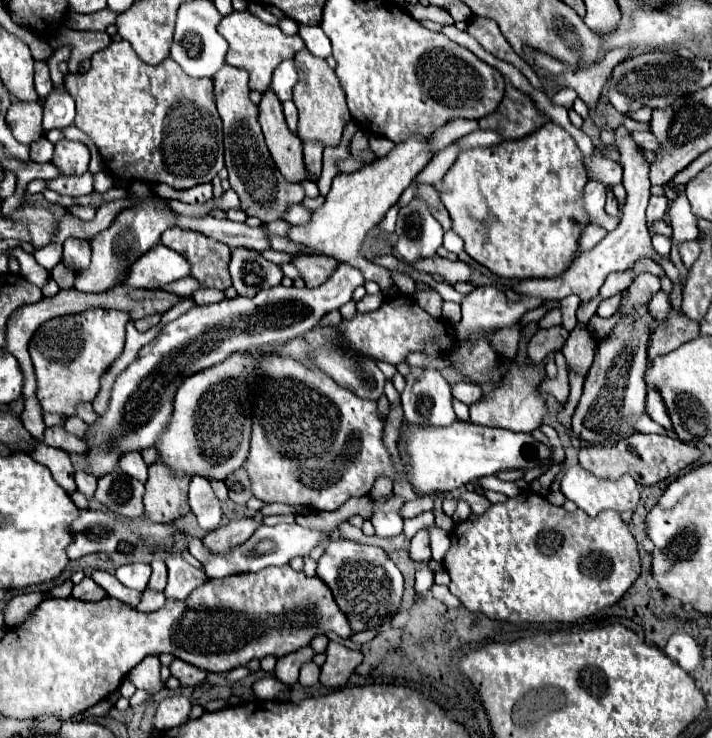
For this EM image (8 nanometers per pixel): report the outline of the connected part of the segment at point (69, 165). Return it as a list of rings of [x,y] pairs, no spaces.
[[[60,139],[56,143],[52,163],[56,167],[60,167],[62,173],[66,173],[66,175],[82,175],[82,173],[88,171],[90,151],[88,151],[88,147],[84,143]]]

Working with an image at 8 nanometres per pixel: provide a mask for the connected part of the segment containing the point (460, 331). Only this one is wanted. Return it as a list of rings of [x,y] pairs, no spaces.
[[[478,287],[476,291],[472,291],[470,295],[464,297],[462,301],[462,321],[456,325],[456,339],[464,341],[470,333],[474,331],[500,331],[500,329],[510,329],[514,325],[520,323],[520,319],[524,317],[524,313],[540,307],[544,303],[544,299],[540,297],[530,297],[530,295],[520,295],[520,301],[508,301],[506,295],[502,291],[498,291],[496,287]]]

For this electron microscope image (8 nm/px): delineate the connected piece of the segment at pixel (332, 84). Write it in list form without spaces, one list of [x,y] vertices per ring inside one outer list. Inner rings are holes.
[[[302,49],[294,57],[298,69],[298,83],[294,87],[294,105],[300,113],[298,137],[302,141],[320,141],[324,147],[336,147],[340,143],[342,131],[350,121],[350,111],[346,107],[344,89],[334,73],[334,69],[320,57]]]

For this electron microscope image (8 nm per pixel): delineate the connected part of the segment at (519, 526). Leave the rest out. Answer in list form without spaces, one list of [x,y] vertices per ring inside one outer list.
[[[520,493],[516,497],[510,497],[508,501],[504,503],[496,503],[492,505],[486,513],[482,515],[470,515],[464,523],[456,525],[450,533],[450,541],[452,541],[452,547],[450,551],[446,553],[444,557],[444,567],[450,575],[450,591],[452,595],[456,595],[462,605],[470,611],[480,611],[484,615],[488,615],[490,619],[498,619],[498,621],[510,621],[510,623],[552,623],[552,621],[560,621],[560,623],[574,623],[576,619],[580,617],[586,617],[586,615],[592,615],[608,605],[614,605],[626,591],[628,587],[638,579],[640,575],[640,555],[638,555],[638,543],[628,527],[626,521],[622,521],[620,513],[618,511],[602,511],[598,513],[598,517],[590,517],[588,513],[584,513],[582,509],[576,509],[574,513],[568,513],[564,511],[562,507],[556,507],[552,503],[548,503],[544,497],[536,495],[536,493]]]

